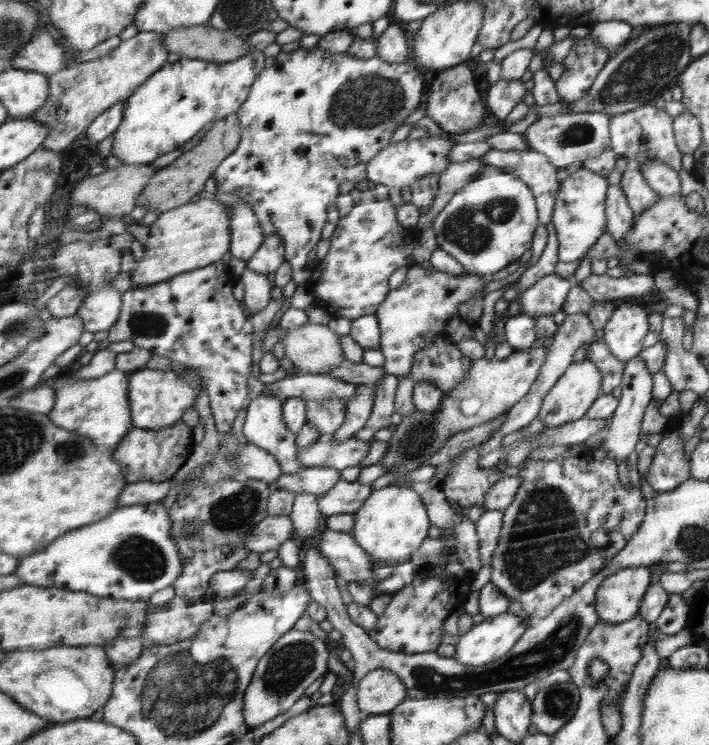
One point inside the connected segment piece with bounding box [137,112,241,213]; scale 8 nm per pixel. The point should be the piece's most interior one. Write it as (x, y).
(174, 185)

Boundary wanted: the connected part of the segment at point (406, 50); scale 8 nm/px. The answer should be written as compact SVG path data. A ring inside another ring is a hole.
M392 22L381 36L376 37L378 42L376 56L385 62L407 63L410 58L410 44L406 34L407 31L402 24Z

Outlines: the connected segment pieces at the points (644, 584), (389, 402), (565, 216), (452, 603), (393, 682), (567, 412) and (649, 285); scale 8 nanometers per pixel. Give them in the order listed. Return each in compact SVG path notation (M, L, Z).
M628 567L618 570L604 578L596 590L594 606L600 621L608 623L624 623L636 617L641 610L641 602L649 592L652 584L652 574L647 567Z
M386 373L384 378L378 382L377 393L373 400L373 413L364 428L355 435L357 440L361 442L369 441L378 430L388 429L394 425L396 421L394 400L396 400L398 382L400 382L400 379L397 375Z
M581 168L561 180L554 211L552 212L552 223L554 224L559 247L558 258L560 262L574 262L579 260L588 252L588 248L606 232L606 219L604 216L604 204L606 201L606 188L608 183L604 176L598 176L596 172Z
M441 529L441 539L446 540L443 558L430 566L419 570L414 580L402 589L392 592L392 600L372 630L366 630L378 646L390 651L414 654L419 652L434 652L436 644L440 644L444 636L444 620L464 607L466 596L470 592L468 572L464 570L461 558L454 551L457 548L456 531Z
M387 669L368 672L358 683L357 704L363 717L390 713L407 697L408 687Z
M590 359L574 361L567 368L567 371L560 376L556 385L546 394L538 419L546 423L548 427L558 427L571 421L578 421L589 413L590 406L593 406L601 397L602 372Z
M591 273L580 287L595 301L618 302L631 299L641 299L654 288L654 276L648 274L626 274L619 278L607 274Z

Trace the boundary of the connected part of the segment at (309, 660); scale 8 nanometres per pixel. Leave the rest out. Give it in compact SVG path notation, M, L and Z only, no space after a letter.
M290 630L284 637L277 641L276 645L262 656L246 693L246 720L250 729L262 726L264 722L276 718L292 707L298 698L304 696L306 688L318 680L322 674L326 674L328 666L328 650L326 642L316 638L309 631Z

